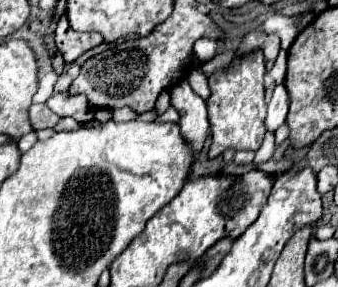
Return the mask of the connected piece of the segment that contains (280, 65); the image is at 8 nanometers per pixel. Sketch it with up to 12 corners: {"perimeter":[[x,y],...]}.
{"perimeter":[[280,50],[267,82],[284,83],[287,72],[286,50]]}

